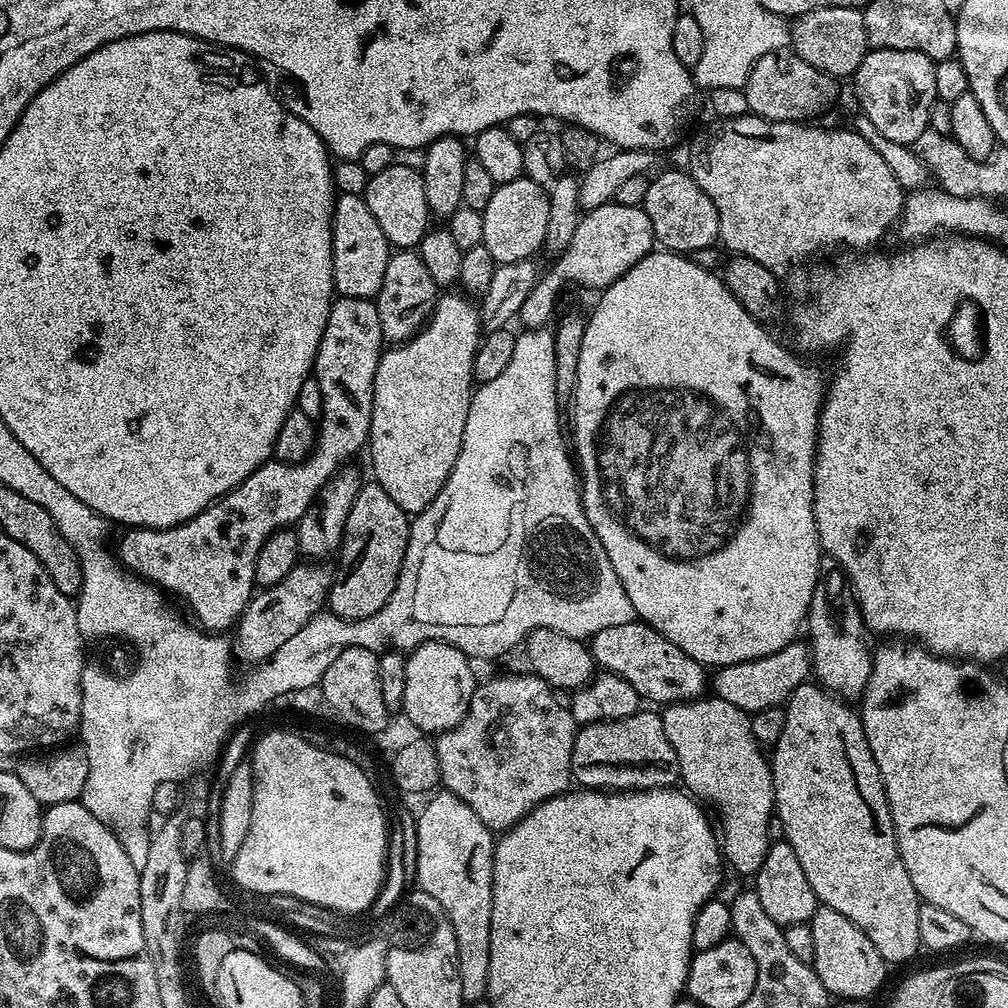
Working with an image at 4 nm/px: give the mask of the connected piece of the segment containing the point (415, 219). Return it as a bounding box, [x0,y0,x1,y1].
[363,162,430,250]

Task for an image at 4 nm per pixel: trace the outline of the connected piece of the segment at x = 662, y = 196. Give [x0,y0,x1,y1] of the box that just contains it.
[642,170,720,254]

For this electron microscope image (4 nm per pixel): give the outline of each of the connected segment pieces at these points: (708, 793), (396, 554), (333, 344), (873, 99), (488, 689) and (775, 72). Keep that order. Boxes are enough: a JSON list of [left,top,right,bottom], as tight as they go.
[[662,694,776,877],[327,483,409,620],[118,296,385,634],[854,49,938,145],[435,674,578,834],[743,50,836,123]]

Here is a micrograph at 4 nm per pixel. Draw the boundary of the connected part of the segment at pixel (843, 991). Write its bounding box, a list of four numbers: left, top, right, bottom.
[810,906,890,1000]

